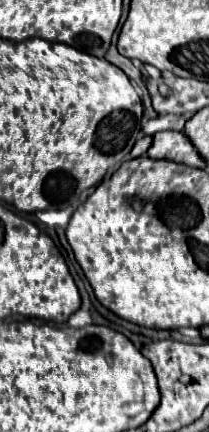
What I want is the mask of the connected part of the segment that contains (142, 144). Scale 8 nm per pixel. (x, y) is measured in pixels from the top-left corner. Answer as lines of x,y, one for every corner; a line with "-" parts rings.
143,136
143,138
139,138
139,140
135,143
135,146
133,146
130,156
132,158
143,156
143,154
146,154
147,150
149,150
151,142
153,142
153,140
151,140
151,136

